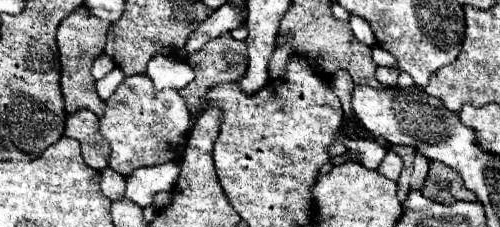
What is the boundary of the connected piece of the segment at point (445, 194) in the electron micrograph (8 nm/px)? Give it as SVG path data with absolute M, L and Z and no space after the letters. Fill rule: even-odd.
M436 160L430 162L422 194L440 204L452 204L456 200L476 200L476 194L464 188L462 176L454 168L448 168L446 164L440 164Z

